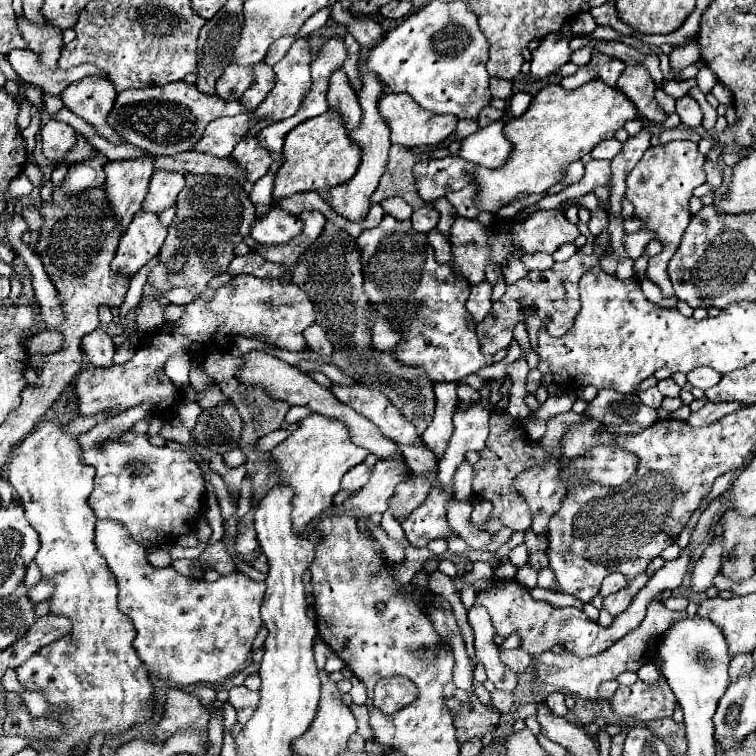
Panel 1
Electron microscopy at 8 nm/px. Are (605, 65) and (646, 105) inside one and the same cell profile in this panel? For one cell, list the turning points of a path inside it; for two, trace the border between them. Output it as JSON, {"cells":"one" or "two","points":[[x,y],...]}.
{"cells":"two","points":[[616,87],[617,80],[619,79],[619,76],[623,73],[623,70],[625,70],[626,65]]}

